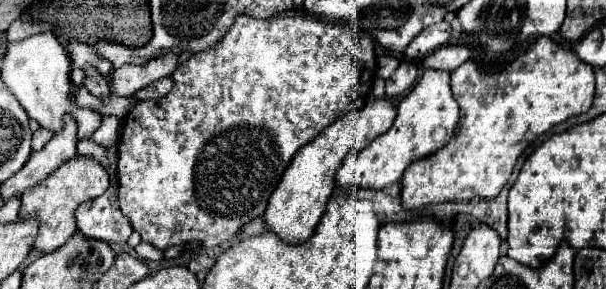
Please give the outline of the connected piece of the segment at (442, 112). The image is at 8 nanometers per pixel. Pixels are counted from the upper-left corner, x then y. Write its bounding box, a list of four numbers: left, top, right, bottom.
[336,69,459,189]

